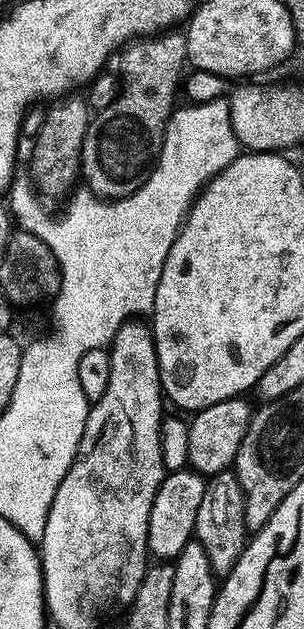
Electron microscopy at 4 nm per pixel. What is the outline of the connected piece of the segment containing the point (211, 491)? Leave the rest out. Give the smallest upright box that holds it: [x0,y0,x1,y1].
[193,470,247,578]

